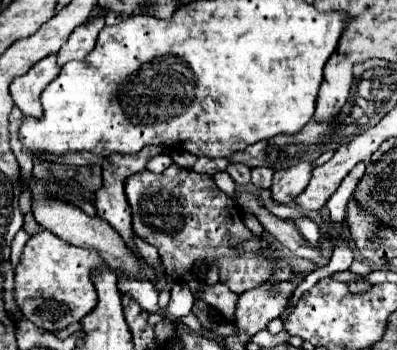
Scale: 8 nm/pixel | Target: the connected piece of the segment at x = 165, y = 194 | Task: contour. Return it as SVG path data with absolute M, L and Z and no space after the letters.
M176 164L162 174L144 170L126 180L126 198L132 208L134 234L158 248L168 276L174 274L180 280L192 266L206 262L218 268L222 284L242 294L274 274L274 262L262 252L238 252L240 244L258 238L244 226L242 212L232 198L218 188L204 186L204 174L184 170Z

